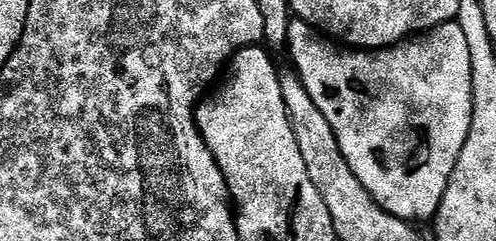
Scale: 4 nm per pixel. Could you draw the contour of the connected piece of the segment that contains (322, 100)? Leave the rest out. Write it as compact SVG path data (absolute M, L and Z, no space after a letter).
M291 20L288 27L288 39L286 49L294 60L293 68L298 78L304 83L308 95L312 95L312 103L324 111L324 119L332 123L332 131L336 131L336 139L340 143L340 151L352 167L356 179L372 195L372 199L384 211L388 211L394 217L402 221L419 223L418 221L429 222L436 214L440 203L444 199L444 191L448 187L448 179L452 179L452 171L456 167L456 159L460 159L460 151L464 151L464 143L470 134L472 119L474 118L474 100L472 99L472 54L468 52L468 42L464 31L460 31L457 20L445 21L435 29L427 29L425 33L419 33L407 40L398 42L397 45L390 45L386 49L360 50L353 47L339 47L331 43L319 30L309 25L307 21Z

